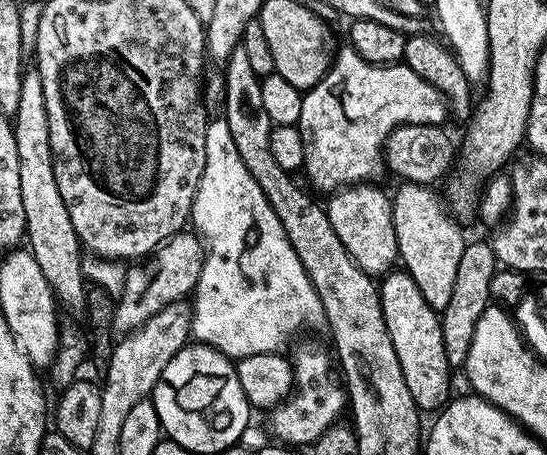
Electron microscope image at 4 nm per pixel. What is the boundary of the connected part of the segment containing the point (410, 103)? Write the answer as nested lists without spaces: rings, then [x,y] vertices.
[[[350,46],[334,53],[331,68],[325,74],[317,86],[306,89],[303,92],[301,102],[301,118],[298,122],[298,130],[301,134],[301,142],[305,146],[305,162],[302,171],[307,172],[307,180],[310,187],[316,193],[330,194],[341,188],[353,184],[371,182],[375,175],[385,168],[383,159],[383,147],[394,128],[400,128],[406,124],[438,124],[448,119],[449,105],[444,96],[421,74],[409,70],[409,66],[402,62],[398,64],[370,64],[357,54],[357,50]]]

